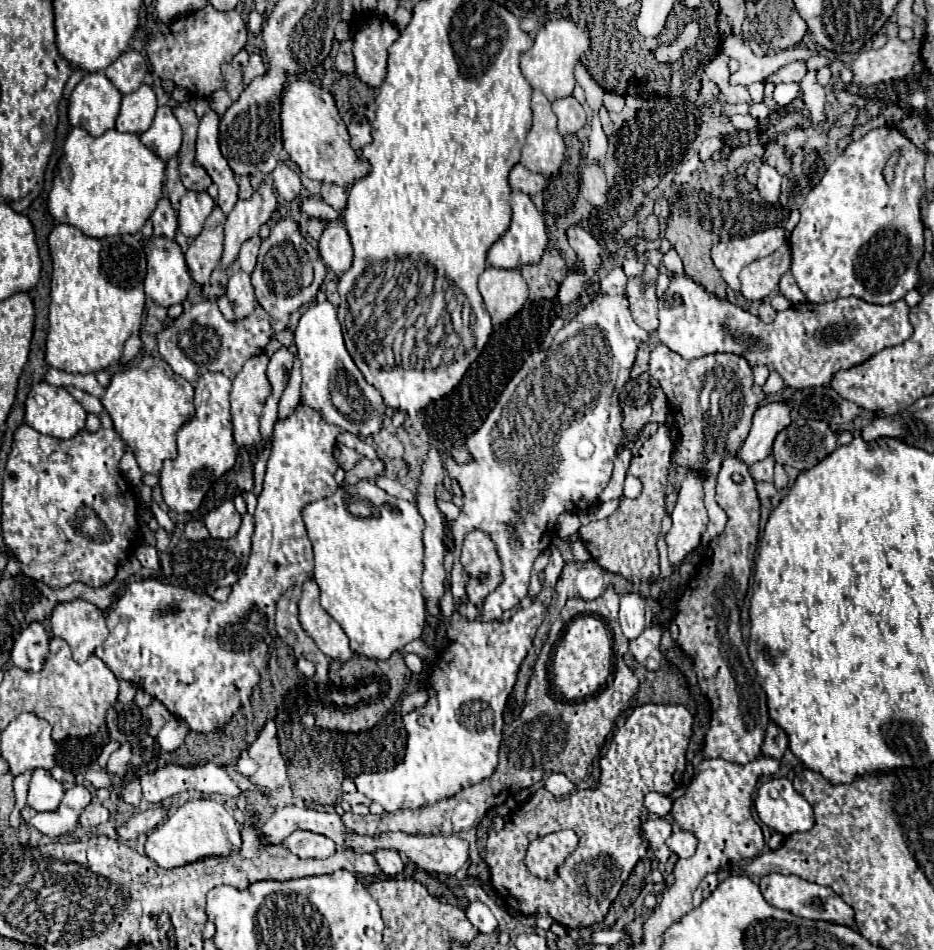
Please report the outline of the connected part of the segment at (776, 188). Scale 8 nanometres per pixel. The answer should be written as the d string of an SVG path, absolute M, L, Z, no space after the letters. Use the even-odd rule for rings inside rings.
M763 164L759 172L759 182L757 182L759 194L769 202L769 204L779 204L779 194L781 194L781 176L777 174L775 168Z

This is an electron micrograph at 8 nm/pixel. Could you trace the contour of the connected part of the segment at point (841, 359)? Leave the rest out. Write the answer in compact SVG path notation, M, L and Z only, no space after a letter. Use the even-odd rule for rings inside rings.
M673 276L659 300L657 336L667 348L687 360L715 352L733 352L745 356L751 366L763 364L769 370L777 370L787 386L803 390L829 386L835 372L853 368L883 348L903 344L913 332L907 314L909 306L905 300L879 306L861 298L837 298L825 304L805 302L791 306L779 312L773 324L763 324L751 312L709 294L691 278Z

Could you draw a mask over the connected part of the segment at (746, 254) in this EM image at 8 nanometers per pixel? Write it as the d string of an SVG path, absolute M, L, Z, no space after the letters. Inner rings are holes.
M767 228L745 238L719 240L711 246L711 260L731 290L739 290L739 272L745 264L773 254L787 240L785 228Z

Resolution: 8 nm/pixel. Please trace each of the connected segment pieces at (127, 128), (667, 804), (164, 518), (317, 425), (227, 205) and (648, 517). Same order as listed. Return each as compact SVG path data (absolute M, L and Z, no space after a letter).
M141 84L135 92L123 96L115 128L119 132L141 134L151 126L153 116L155 116L155 108L157 108L155 92L151 90L151 86Z
M649 792L647 796L645 796L645 808L649 810L649 812L653 812L653 814L657 814L657 816L667 816L669 812L671 812L671 808L673 808L673 802L671 802L671 798L669 796L665 796L665 794L659 794L659 792Z
M153 500L151 502L151 510L153 510L153 516L157 518L157 522L159 522L159 526L167 532L167 534L173 534L175 532L175 524L171 522L171 518L169 518L169 514L167 512L163 512L161 508L159 508L159 504Z
M303 402L295 406L291 416L277 420L263 492L259 494L255 510L251 558L227 602L217 602L207 594L195 594L191 590L147 578L131 582L125 594L117 600L117 608L111 608L105 616L109 636L95 650L95 656L107 664L117 680L127 680L143 688L147 694L163 702L171 714L185 720L193 732L223 728L237 708L251 696L251 690L259 682L259 674L267 664L267 648L275 636L275 602L287 592L287 588L301 586L313 578L313 552L301 520L301 508L309 502L331 496L339 488L335 482L335 470L339 464L333 456L339 434L343 434L341 428L327 424L315 408L307 408Z
M211 110L199 124L197 134L197 162L205 168L205 172L211 176L211 180L219 188L217 204L225 214L231 212L231 208L237 202L237 182L233 180L233 170L229 168L227 160L221 156L219 150L219 114Z
M661 424L657 434L643 442L637 454L631 460L629 472L643 482L643 492L637 500L623 498L619 508L605 520L589 522L579 528L579 536L587 546L591 558L605 570L621 574L629 580L655 580L659 576L659 554L657 554L657 534L661 530L661 518L665 516L665 488L667 488L667 472L671 466L673 454L673 436L669 424Z

